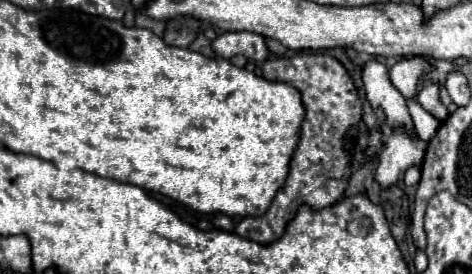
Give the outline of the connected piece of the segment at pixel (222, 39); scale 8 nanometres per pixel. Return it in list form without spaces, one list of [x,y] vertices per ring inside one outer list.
[[[249,31],[221,33],[211,43],[211,47],[223,59],[231,59],[233,55],[245,55],[247,59],[253,59],[253,61],[265,61],[269,55],[263,37]]]

